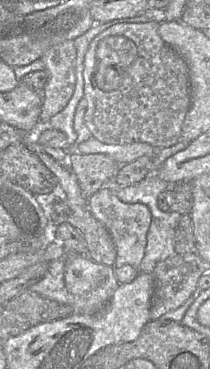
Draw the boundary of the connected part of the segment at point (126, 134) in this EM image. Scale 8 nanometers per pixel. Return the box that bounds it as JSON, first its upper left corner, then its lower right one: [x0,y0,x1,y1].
[84,21,192,148]

